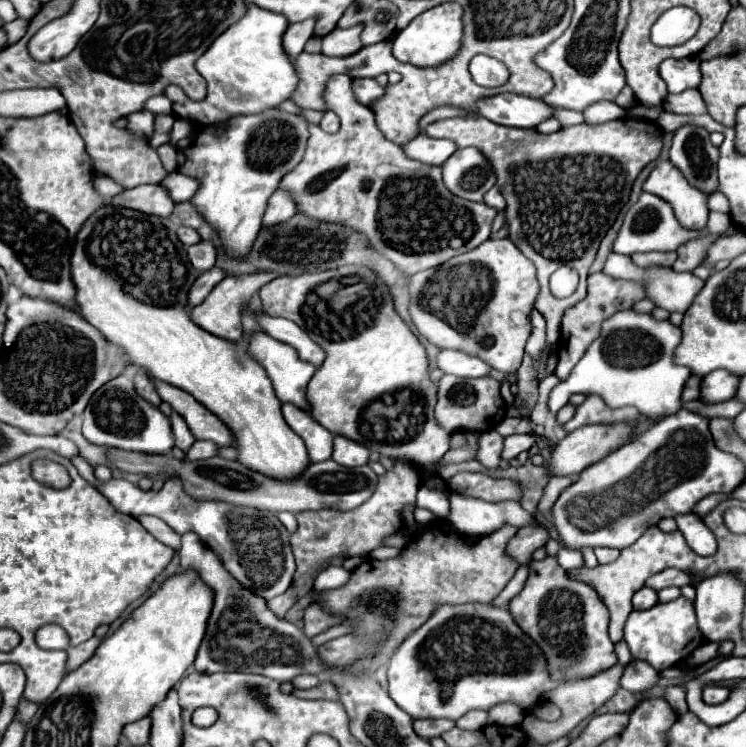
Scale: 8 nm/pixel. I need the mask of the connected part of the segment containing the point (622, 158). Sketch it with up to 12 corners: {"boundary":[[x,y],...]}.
{"boundary":[[482,116],[424,128],[478,148],[506,198],[510,240],[536,266],[546,342],[586,290],[604,234],[646,164],[656,122],[554,134]]}

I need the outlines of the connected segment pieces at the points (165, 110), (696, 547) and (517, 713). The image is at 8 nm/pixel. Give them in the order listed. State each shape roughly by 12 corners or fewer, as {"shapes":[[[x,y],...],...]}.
{"shapes":[[[164,94],[145,102],[144,109],[155,114],[173,114]],[[694,513],[675,521],[687,544],[699,555],[717,551],[711,530]],[[514,704],[488,710],[490,726],[520,724],[524,712]]]}

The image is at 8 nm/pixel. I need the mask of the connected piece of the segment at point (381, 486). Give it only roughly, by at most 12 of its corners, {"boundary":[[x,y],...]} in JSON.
{"boundary":[[394,464],[352,512],[296,514],[292,586],[268,600],[284,618],[316,576],[372,552],[416,500],[422,468]]}

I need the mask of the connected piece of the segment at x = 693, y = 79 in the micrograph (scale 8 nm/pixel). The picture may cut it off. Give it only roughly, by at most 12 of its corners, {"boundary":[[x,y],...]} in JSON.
{"boundary":[[696,58],[664,60],[662,76],[670,94],[698,88]]}

